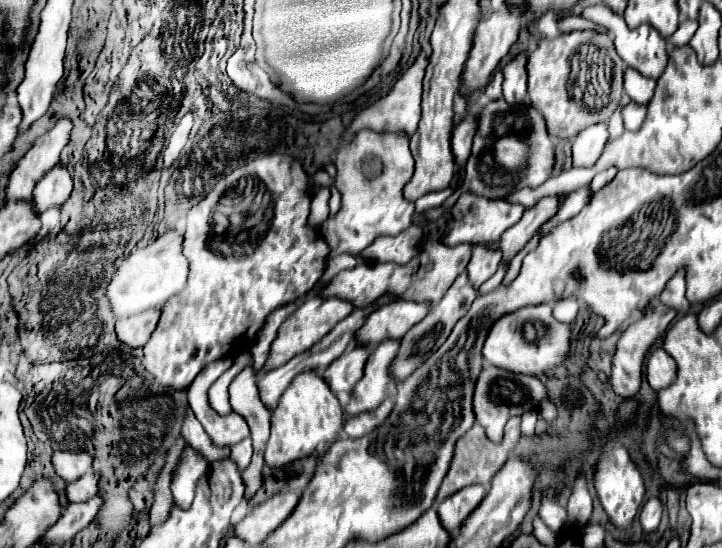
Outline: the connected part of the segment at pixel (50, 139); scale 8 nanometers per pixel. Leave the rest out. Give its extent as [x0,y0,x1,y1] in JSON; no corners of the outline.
[6,119,72,201]

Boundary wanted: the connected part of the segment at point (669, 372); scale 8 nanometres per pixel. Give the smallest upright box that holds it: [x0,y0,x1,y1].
[646,349,676,389]

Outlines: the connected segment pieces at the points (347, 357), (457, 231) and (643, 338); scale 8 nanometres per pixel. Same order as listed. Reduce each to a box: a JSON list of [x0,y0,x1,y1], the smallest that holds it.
[[324,345,368,393],[444,193,524,245],[610,303,676,399]]

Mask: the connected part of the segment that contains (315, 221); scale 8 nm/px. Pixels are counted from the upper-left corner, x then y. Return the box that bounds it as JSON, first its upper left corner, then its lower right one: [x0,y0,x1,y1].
[310,187,330,229]

